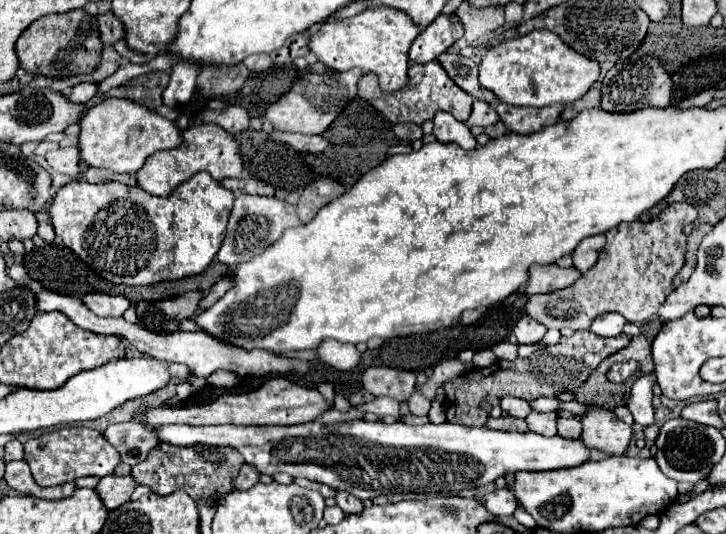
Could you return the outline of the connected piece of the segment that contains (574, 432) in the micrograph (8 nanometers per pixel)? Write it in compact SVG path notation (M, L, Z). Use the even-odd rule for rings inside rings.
M577 416L575 418L559 418L557 430L559 430L559 436L563 436L567 440L579 440L581 438L581 420Z

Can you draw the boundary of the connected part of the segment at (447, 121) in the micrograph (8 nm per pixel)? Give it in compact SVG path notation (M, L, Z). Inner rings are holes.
M437 112L435 118L433 118L433 124L435 124L433 134L437 136L439 142L445 142L445 144L455 142L463 150L473 150L477 146L477 142L473 138L473 134L469 132L469 128L463 122L455 120L453 114L449 114L449 112Z

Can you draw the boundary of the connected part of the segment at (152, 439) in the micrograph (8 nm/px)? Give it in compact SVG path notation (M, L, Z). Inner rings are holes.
M133 420L109 426L103 432L103 436L107 438L107 442L111 442L119 450L121 460L129 466L143 462L149 456L149 452L157 444L161 444L159 436L155 436L153 430L149 430L141 422L133 422Z

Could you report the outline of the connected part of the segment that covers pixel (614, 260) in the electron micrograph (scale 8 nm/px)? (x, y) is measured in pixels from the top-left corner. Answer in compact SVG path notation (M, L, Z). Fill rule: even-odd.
M687 202L669 204L657 218L651 222L623 222L615 228L607 230L607 244L599 254L597 264L581 274L581 278L563 288L549 294L535 294L527 300L525 312L539 320L545 328L575 328L587 330L591 322L607 312L617 312L625 316L629 322L645 324L657 316L663 300L673 292L673 276L685 264L687 236L683 228L697 218L697 208Z

